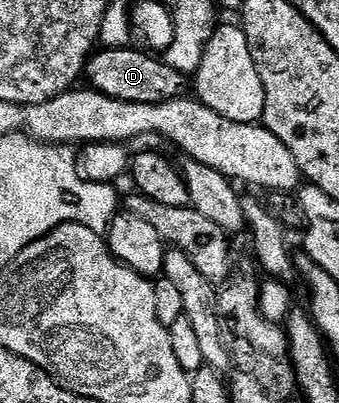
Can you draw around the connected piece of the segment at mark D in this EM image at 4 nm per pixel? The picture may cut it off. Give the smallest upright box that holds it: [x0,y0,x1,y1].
[84,45,188,105]

